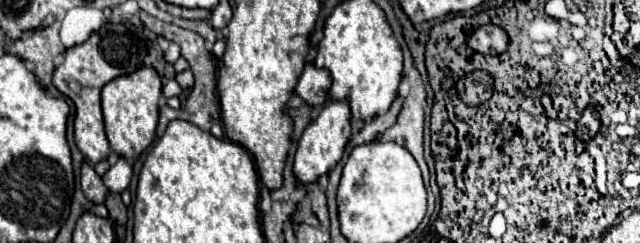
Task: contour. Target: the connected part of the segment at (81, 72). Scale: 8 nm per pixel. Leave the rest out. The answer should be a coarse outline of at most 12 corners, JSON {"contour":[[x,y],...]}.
{"contour":[[106,23],[66,49],[52,77],[76,105],[76,145],[110,155],[100,91],[144,63],[146,45]]}

